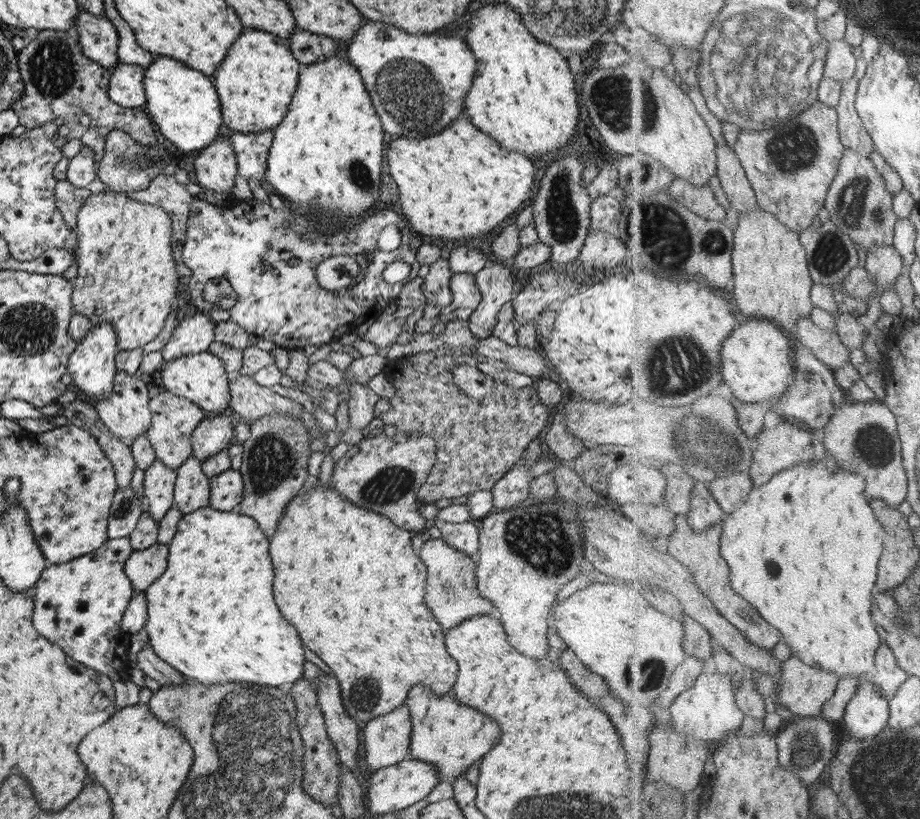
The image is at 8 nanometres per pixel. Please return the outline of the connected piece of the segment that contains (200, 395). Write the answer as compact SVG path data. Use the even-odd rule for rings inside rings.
M208 350L165 361L160 364L158 372L166 391L189 400L207 415L222 413L231 400L223 363Z

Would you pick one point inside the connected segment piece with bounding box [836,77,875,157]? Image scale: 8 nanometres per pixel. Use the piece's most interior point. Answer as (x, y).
(855, 135)

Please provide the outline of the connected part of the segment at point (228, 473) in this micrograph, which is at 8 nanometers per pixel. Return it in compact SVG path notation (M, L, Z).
M231 468L220 472L209 481L208 505L219 512L234 510L243 497L240 472Z

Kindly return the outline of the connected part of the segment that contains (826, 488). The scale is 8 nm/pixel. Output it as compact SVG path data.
M830 455L818 463L801 463L778 472L764 485L753 486L745 502L732 514L728 514L723 522L720 548L722 557L730 565L732 587L751 604L755 604L761 616L779 630L780 636L791 648L791 656L797 656L799 660L803 660L812 667L837 673L840 680L843 677L859 677L863 681L868 679L876 670L876 656L881 647L881 638L871 618L871 608L873 608L873 590L875 590L875 582L878 581L877 576L879 576L880 558L886 544L886 528L875 516L874 508L870 505L871 500L865 498L865 480L866 478L861 478L859 473L847 472L838 460Z

